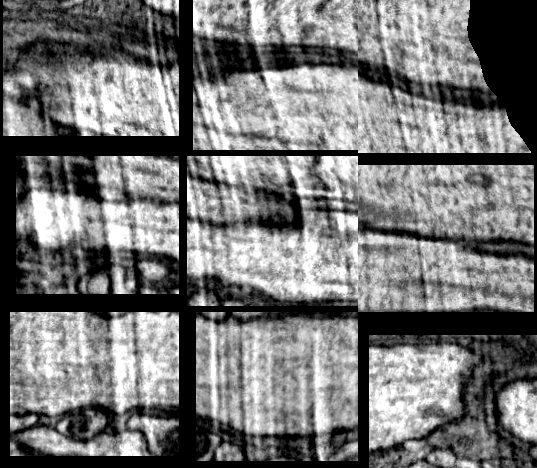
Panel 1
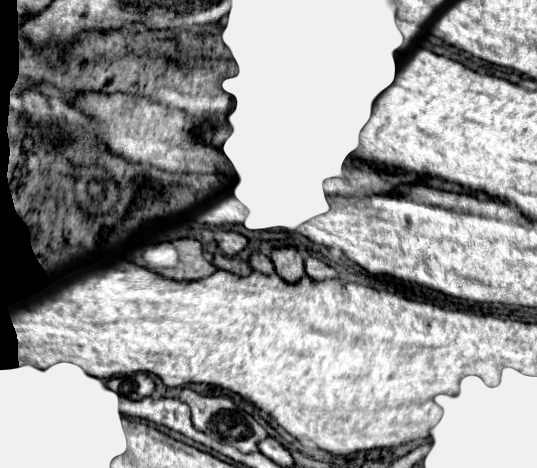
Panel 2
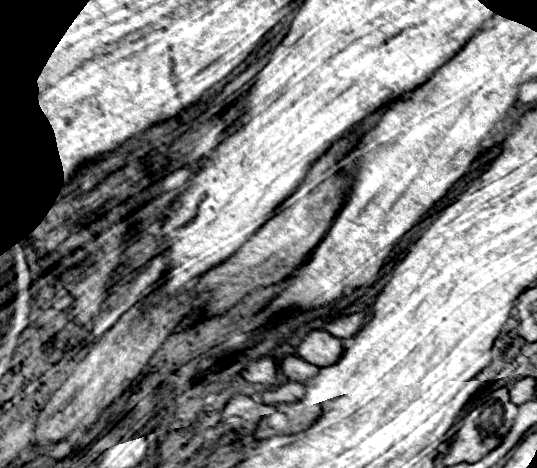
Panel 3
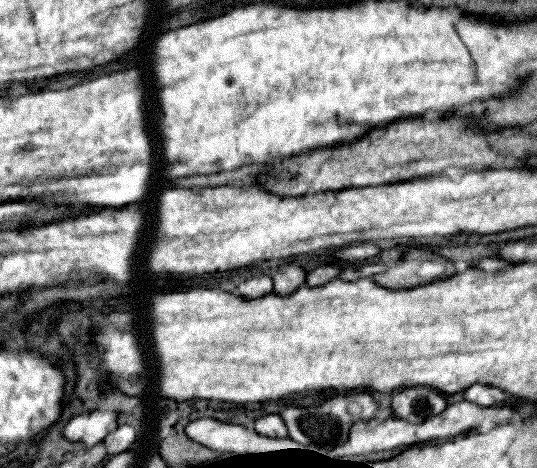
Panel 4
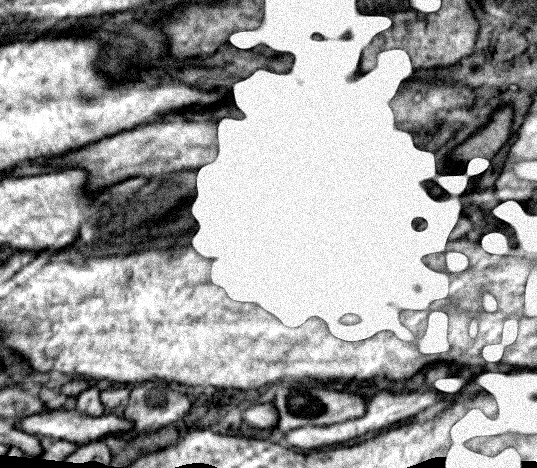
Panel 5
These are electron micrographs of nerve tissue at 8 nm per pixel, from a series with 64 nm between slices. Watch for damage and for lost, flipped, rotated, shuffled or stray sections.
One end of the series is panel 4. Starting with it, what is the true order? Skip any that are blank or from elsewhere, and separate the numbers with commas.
4, 1, 2, 3, 5

